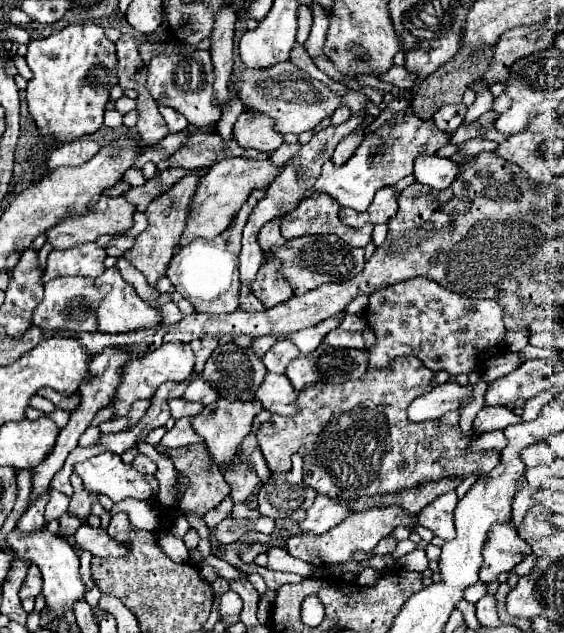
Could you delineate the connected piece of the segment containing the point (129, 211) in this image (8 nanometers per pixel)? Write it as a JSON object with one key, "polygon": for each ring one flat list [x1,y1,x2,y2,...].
{"polygon":[[100,196,92,214,66,218,46,234,54,248,72,248,78,244,96,242,96,238,104,234,122,236,134,226,132,220,134,210,136,206,124,202,122,196,120,198]]}

